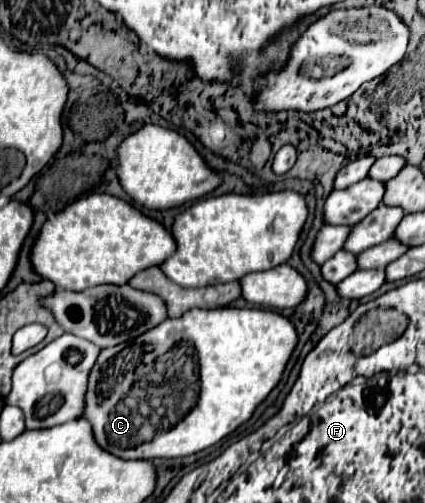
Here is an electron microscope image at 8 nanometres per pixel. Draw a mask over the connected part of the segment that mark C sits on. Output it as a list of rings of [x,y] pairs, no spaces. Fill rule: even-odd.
[[[193,308],[193,310],[187,310],[185,316],[181,318],[169,318],[169,320],[163,320],[157,328],[151,328],[147,330],[145,334],[137,336],[135,342],[123,342],[123,344],[117,344],[117,346],[109,346],[109,348],[103,348],[97,356],[97,362],[95,366],[91,368],[91,374],[89,374],[89,380],[87,380],[87,392],[85,392],[85,406],[83,406],[83,418],[91,424],[93,428],[93,436],[95,436],[95,442],[107,450],[109,454],[113,456],[119,456],[119,458],[141,458],[141,460],[153,460],[153,458],[179,458],[179,456],[189,456],[189,454],[195,454],[199,450],[205,450],[213,444],[217,444],[223,436],[231,434],[239,424],[247,422],[253,414],[253,410],[257,408],[257,404],[261,404],[267,394],[273,390],[273,386],[279,382],[281,374],[283,374],[283,368],[293,352],[297,344],[297,332],[293,328],[293,324],[283,318],[281,314],[277,312],[271,312],[271,310],[261,310],[261,308],[213,308],[213,310],[203,310],[203,308]],[[171,346],[191,346],[195,350],[195,366],[193,364],[185,364],[185,360],[173,360],[171,358]]]

